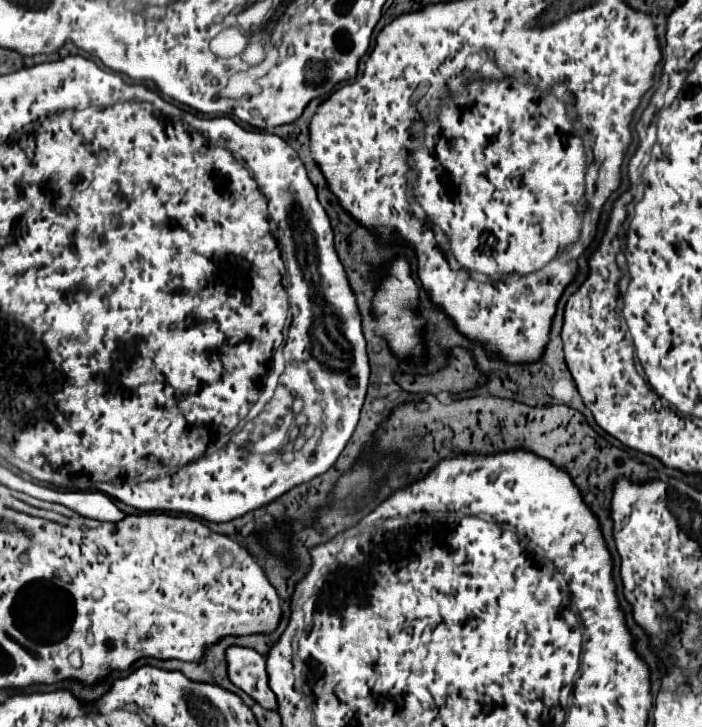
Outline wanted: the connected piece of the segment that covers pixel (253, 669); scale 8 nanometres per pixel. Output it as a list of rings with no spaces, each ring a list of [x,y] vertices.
[[[229,646],[225,650],[227,672],[233,684],[247,692],[255,702],[259,702],[267,710],[277,708],[275,694],[267,686],[267,672],[265,672],[265,658],[243,646]]]

